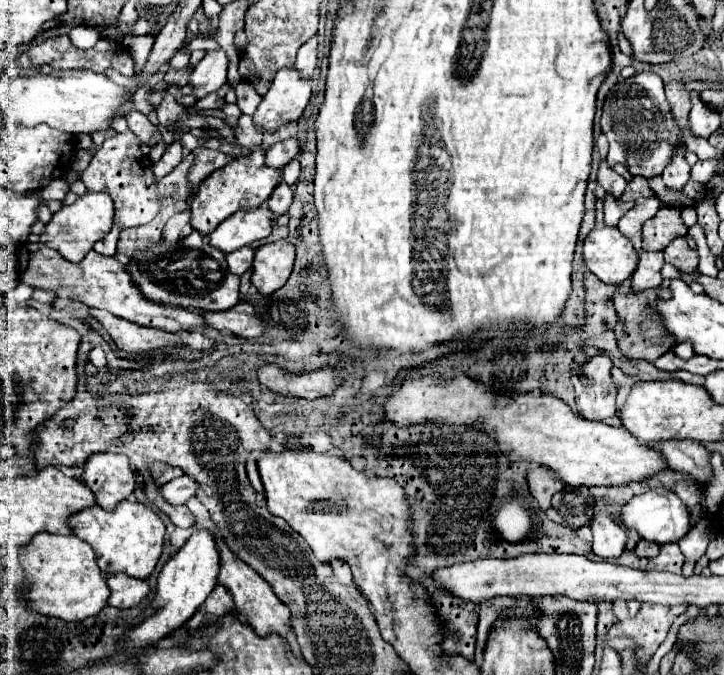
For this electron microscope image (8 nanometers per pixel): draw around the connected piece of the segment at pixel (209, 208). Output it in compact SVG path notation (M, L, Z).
M255 147L249 155L237 157L233 163L213 171L201 185L195 197L191 199L191 225L195 231L209 235L221 221L231 217L241 209L257 209L263 201L269 199L273 189L281 179L281 169L265 165L265 151Z

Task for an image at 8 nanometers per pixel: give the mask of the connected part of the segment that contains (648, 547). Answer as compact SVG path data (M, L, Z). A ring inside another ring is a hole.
M641 539L641 541L637 543L637 547L635 547L635 553L637 553L639 557L655 557L655 555L659 553L659 545Z

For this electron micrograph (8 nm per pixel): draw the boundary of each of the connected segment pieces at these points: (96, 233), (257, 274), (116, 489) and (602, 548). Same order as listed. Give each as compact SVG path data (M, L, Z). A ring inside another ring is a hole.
M87 191L85 195L81 195L75 203L71 205L63 205L53 219L47 223L45 233L41 235L41 241L55 249L61 257L65 257L67 261L79 263L95 245L95 241L103 239L113 227L113 201L107 193L91 193Z
M287 239L261 245L255 251L251 283L261 295L271 295L287 283L293 269L293 261L295 245L291 245Z
M97 453L85 461L81 481L95 493L99 507L113 511L119 501L133 493L135 471L131 469L127 455Z
M605 497L595 499L595 515L591 521L591 531L593 531L593 553L611 559L619 557L625 549L627 543L627 533L623 525L613 519L611 505L607 503Z

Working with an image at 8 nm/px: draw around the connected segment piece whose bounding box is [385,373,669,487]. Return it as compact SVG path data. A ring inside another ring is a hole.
M463 373L451 379L439 379L437 375L407 379L403 385L387 397L387 419L397 425L413 425L423 421L443 421L455 425L475 425L489 433L495 433L499 449L513 461L527 457L549 469L555 469L559 477L571 485L603 485L619 487L645 481L667 467L667 459L661 451L647 445L639 445L631 433L623 427L611 427L601 421L589 421L573 415L567 403L551 395L519 395L516 397L494 394L495 401L487 401L487 389ZM537 405L537 415L527 415Z

